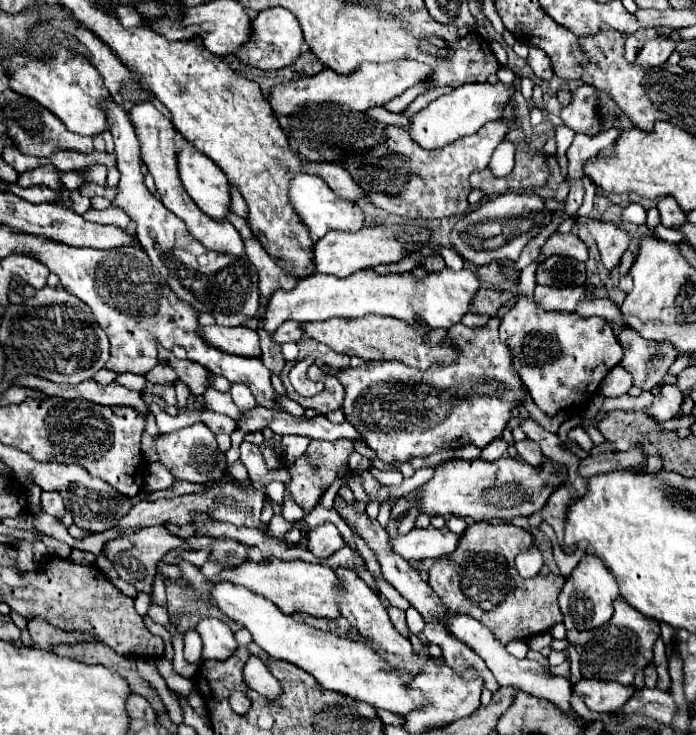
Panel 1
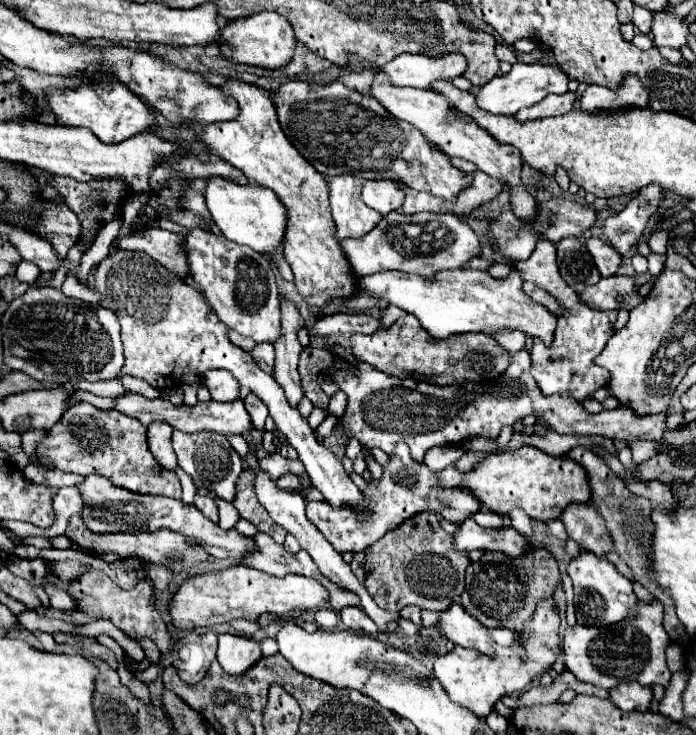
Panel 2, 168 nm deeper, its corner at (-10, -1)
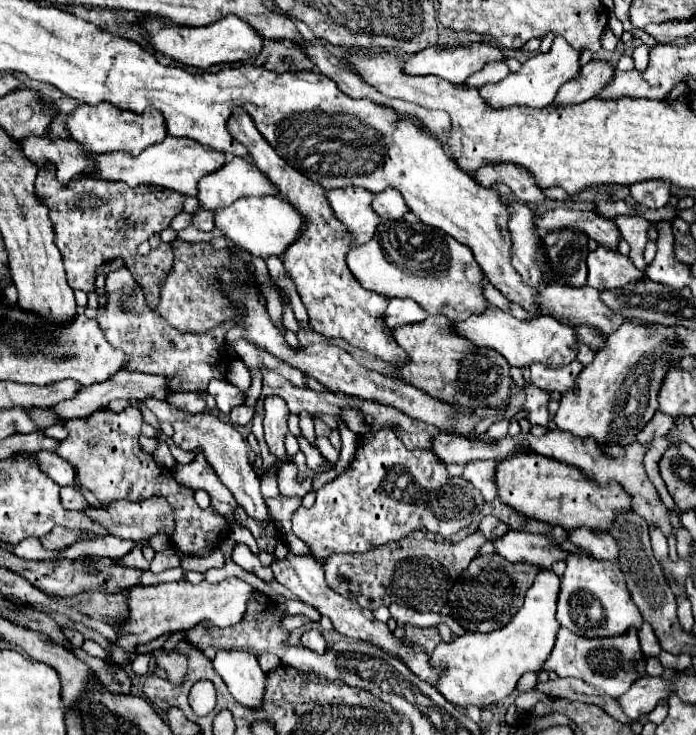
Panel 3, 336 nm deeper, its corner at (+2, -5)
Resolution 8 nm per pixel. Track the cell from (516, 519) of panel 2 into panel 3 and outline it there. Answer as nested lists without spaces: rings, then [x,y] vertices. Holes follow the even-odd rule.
[[[476,460],[464,468],[464,478],[472,480],[478,486],[478,490],[482,492],[486,502],[492,502],[496,498],[494,474],[496,474],[498,464],[500,464],[500,460]]]

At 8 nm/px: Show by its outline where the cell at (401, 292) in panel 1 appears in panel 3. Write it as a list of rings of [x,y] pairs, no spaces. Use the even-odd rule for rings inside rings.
[[[490,306],[480,316],[470,316],[466,322],[454,320],[452,324],[458,334],[466,336],[476,346],[498,350],[516,368],[530,368],[536,362],[544,366],[564,366],[576,360],[578,354],[578,344],[572,328],[560,324],[552,316],[540,316],[540,318],[530,318],[526,322],[520,322],[512,314]]]

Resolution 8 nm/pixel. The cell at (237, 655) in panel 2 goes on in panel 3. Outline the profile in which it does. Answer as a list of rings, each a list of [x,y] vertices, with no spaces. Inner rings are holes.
[[[218,650],[212,660],[216,672],[226,682],[234,700],[250,710],[264,704],[266,674],[262,672],[256,656],[248,650]]]

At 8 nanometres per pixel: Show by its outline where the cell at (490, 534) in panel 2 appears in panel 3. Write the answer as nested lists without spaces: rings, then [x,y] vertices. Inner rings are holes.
[[[510,530],[504,538],[494,540],[494,548],[496,554],[510,562],[528,562],[540,568],[550,568],[556,560],[566,560],[568,556],[568,552],[564,552],[548,536],[518,530]]]

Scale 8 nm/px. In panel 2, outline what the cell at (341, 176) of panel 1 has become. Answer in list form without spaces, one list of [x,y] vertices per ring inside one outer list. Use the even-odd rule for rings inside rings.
[[[364,180],[360,198],[366,206],[378,210],[382,216],[402,206],[404,194],[390,180]]]

